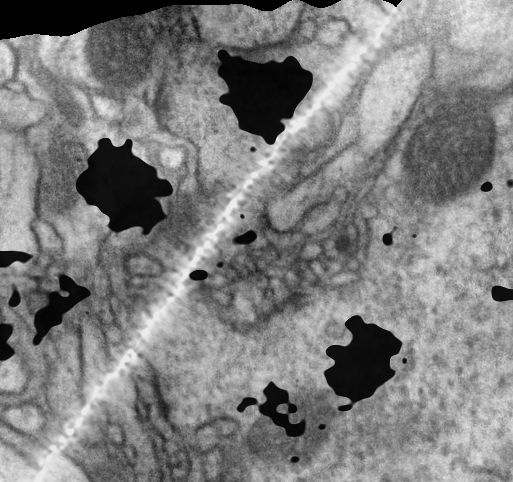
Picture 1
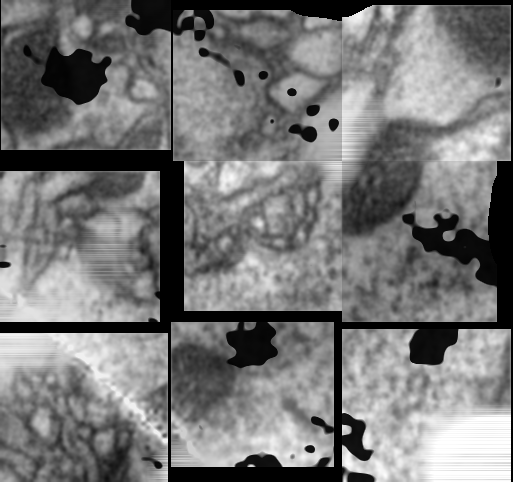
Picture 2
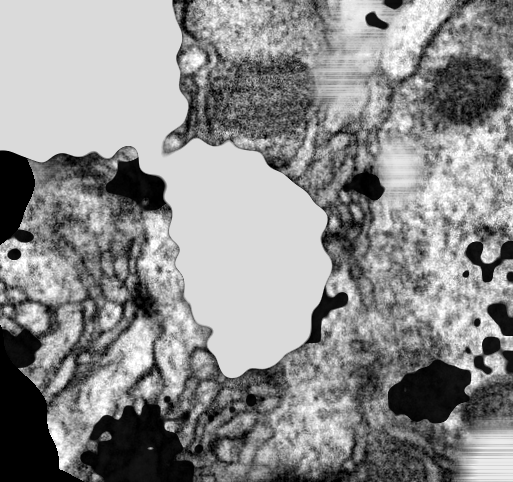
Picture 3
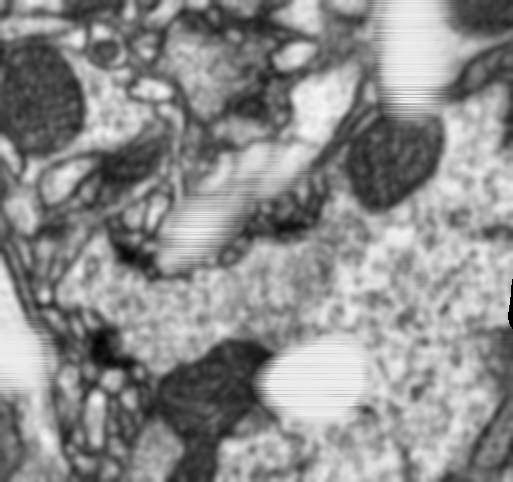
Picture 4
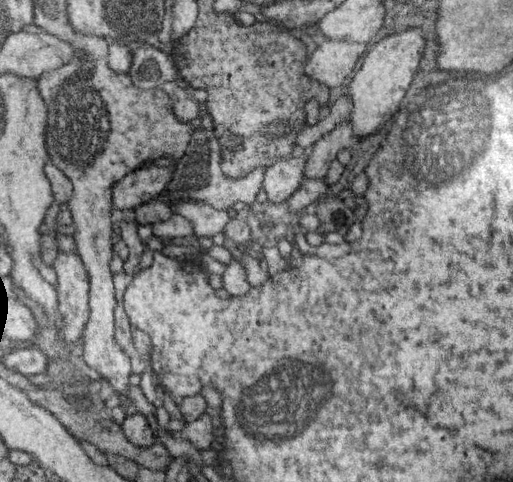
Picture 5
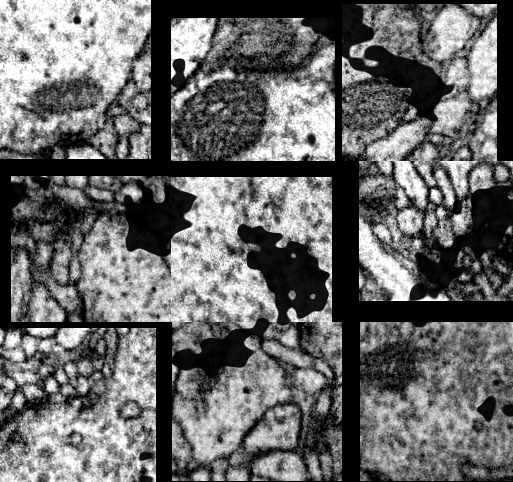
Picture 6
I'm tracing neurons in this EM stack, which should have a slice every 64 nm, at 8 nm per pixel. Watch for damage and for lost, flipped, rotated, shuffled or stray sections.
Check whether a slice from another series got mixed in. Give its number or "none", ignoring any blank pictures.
none

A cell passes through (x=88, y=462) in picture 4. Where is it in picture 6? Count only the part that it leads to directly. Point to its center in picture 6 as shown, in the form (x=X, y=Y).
(x=460, y=219)

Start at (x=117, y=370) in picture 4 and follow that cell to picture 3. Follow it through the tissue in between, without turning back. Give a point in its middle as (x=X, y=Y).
(x=204, y=367)

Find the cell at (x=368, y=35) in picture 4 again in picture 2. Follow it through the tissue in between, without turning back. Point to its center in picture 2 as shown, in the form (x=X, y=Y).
(x=381, y=44)

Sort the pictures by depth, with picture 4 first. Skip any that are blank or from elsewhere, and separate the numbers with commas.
4, 2, 5, 1, 6, 3

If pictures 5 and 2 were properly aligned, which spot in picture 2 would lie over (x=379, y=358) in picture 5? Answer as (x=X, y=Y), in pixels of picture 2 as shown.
(x=277, y=365)

